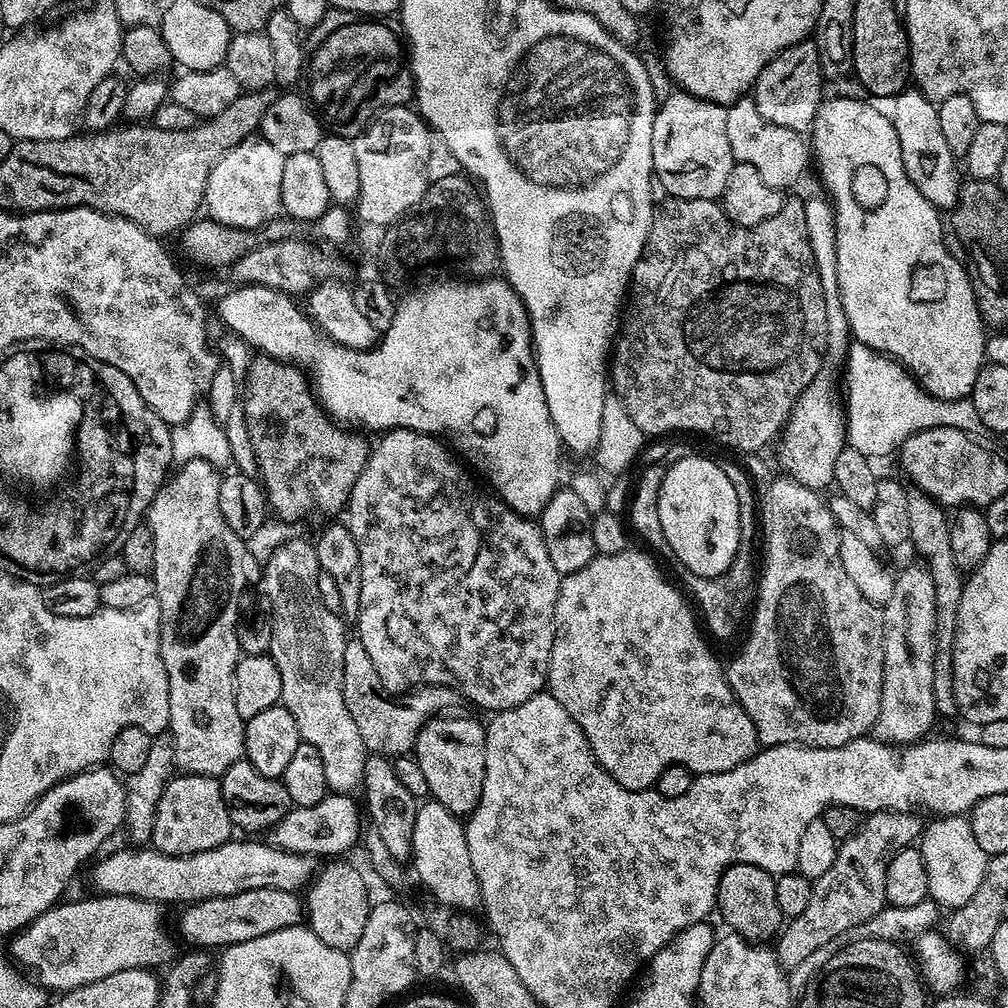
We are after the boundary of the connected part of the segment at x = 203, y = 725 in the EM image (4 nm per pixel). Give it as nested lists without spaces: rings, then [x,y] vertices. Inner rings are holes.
[[[207,458],[188,460],[181,463],[175,469],[172,475],[169,475],[161,484],[156,492],[152,504],[148,508],[146,515],[146,526],[154,534],[154,566],[150,573],[153,580],[156,581],[155,599],[160,602],[160,653],[162,662],[166,666],[166,674],[170,682],[170,737],[173,742],[175,767],[181,773],[190,776],[223,776],[234,762],[238,762],[244,756],[244,729],[246,721],[238,714],[236,705],[236,687],[234,686],[234,674],[236,673],[236,664],[240,661],[240,633],[238,631],[238,618],[240,616],[240,596],[244,590],[244,580],[248,564],[251,565],[252,559],[248,553],[245,544],[245,537],[234,534],[232,527],[226,522],[226,518],[220,509],[220,481],[221,473],[216,473],[217,465]]]

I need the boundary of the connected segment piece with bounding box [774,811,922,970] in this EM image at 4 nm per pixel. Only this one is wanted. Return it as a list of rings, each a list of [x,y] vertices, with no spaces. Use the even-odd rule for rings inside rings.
[[[874,812],[867,817],[868,820],[848,841],[841,843],[836,849],[834,866],[822,874],[812,886],[810,906],[798,914],[796,920],[788,920],[786,927],[779,933],[774,944],[774,951],[780,967],[789,970],[800,962],[805,961],[814,950],[826,946],[826,942],[840,940],[847,932],[851,933],[860,924],[866,923],[874,914],[878,914],[886,907],[884,895],[886,894],[886,870],[894,858],[903,848],[915,845],[922,832],[922,823],[912,812]]]

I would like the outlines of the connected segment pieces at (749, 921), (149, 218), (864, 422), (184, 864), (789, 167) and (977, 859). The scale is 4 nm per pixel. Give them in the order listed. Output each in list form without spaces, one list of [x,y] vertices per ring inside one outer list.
[[[757,864],[730,865],[720,879],[718,916],[720,912],[721,918],[732,927],[729,929],[743,940],[771,941],[781,931],[786,920],[778,910],[778,894],[774,894],[775,885],[776,877],[771,872],[759,868]]]
[[[269,86],[241,91],[240,97],[230,102],[230,106],[222,110],[222,114],[201,119],[192,129],[162,130],[148,122],[128,122],[124,124],[125,128],[113,126],[105,128],[102,132],[88,130],[83,133],[85,136],[83,134],[72,136],[63,141],[62,148],[65,148],[63,151],[73,160],[73,172],[90,180],[80,182],[78,190],[82,190],[84,186],[88,186],[90,190],[98,186],[98,192],[76,192],[76,194],[72,192],[76,200],[72,198],[66,202],[74,202],[74,208],[93,208],[108,216],[121,216],[142,226],[142,230],[157,238],[165,238],[164,236],[170,235],[171,232],[179,233],[197,219],[196,211],[201,211],[210,170],[214,170],[216,163],[231,148],[238,146],[238,142],[249,139],[259,129],[266,110],[276,101],[278,92],[274,89],[276,88]]]
[[[853,343],[846,353],[848,369],[844,372],[844,430],[847,447],[858,450],[863,456],[877,458],[897,451],[906,437],[924,428],[957,428],[979,444],[987,445],[990,433],[982,426],[978,410],[964,408],[962,400],[939,400],[924,391],[907,371],[896,372],[900,380],[892,384],[892,372],[880,364],[880,354],[865,344]]]
[[[229,838],[222,846],[189,856],[168,856],[148,846],[139,850],[132,846],[112,850],[105,860],[95,861],[92,884],[97,893],[105,896],[133,896],[139,900],[155,900],[161,906],[187,906],[198,900],[233,896],[259,888],[299,893],[317,871],[317,861],[311,856],[288,852],[268,842],[259,844],[256,838],[236,839]]]
[[[741,98],[735,100],[733,104],[727,105],[727,110],[726,138],[730,138],[733,161],[738,164],[754,166],[754,170],[758,170],[758,175],[762,178],[762,182],[766,182],[766,186],[788,190],[788,187],[803,174],[804,167],[807,164],[809,167],[810,164],[810,148],[806,143],[805,137],[786,126],[774,126],[774,122],[766,122],[766,118],[762,118],[762,114],[758,114],[758,106],[755,99]]]
[[[967,815],[942,816],[933,821],[929,828],[927,825],[923,829],[918,840],[920,853],[926,862],[928,895],[941,909],[955,910],[966,906],[966,902],[974,898],[978,886],[982,886],[990,857],[982,846],[978,846],[978,838],[974,838],[972,822]]]

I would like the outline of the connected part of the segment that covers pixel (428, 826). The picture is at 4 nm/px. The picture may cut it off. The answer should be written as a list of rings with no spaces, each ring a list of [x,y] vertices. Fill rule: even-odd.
[[[424,802],[416,809],[414,838],[412,839],[411,867],[416,867],[422,883],[440,904],[449,904],[452,910],[472,910],[480,904],[480,887],[470,866],[470,850],[466,846],[465,825],[461,817],[435,802]]]

